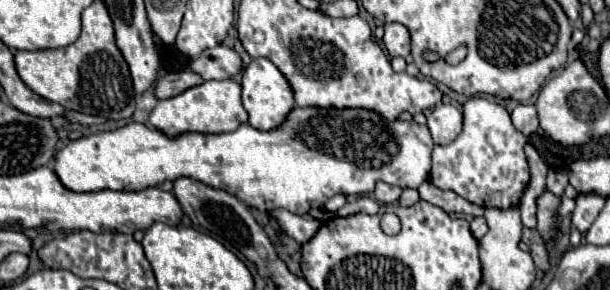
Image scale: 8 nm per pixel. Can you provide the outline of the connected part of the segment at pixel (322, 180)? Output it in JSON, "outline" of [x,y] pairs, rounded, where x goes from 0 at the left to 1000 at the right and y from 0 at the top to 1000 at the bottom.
{"outline":[[[480,369],[470,410],[441,452],[425,452],[408,424],[392,431],[379,459],[297,459],[274,472],[267,452],[234,424],[208,424],[189,452],[169,452],[110,493],[90,534],[90,590],[100,631],[116,659],[231,659],[261,645],[267,624],[310,610],[349,652],[366,652],[402,693],[411,728],[470,721],[484,741],[503,741],[507,721],[526,721],[546,672],[595,672],[608,666],[618,624],[654,645],[684,652],[707,583],[710,479],[700,431],[680,417],[631,417],[605,376],[493,376]]]}

